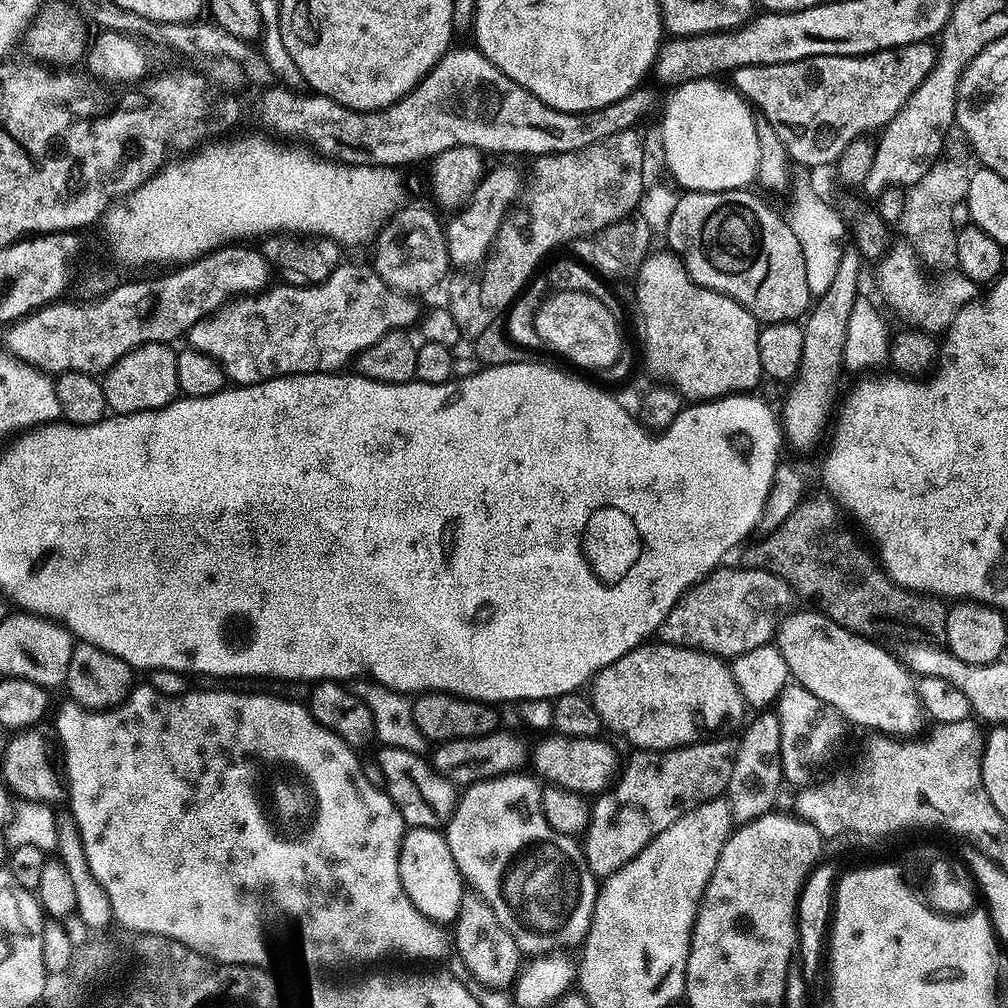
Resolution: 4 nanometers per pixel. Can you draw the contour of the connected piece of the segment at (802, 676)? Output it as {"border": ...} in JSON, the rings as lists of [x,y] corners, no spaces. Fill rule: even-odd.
{"border":[[[819,610],[811,611],[789,611],[779,621],[776,629],[774,645],[786,660],[789,677],[795,683],[805,687],[811,694],[817,695],[823,702],[834,706],[849,725],[861,724],[864,728],[872,728],[868,730],[873,733],[887,734],[897,738],[919,733],[921,731],[919,728],[920,720],[922,721],[922,709],[916,693],[916,680],[912,673],[904,667],[897,657],[895,660],[882,645],[875,644],[875,639],[838,626],[838,622],[834,622]]]}

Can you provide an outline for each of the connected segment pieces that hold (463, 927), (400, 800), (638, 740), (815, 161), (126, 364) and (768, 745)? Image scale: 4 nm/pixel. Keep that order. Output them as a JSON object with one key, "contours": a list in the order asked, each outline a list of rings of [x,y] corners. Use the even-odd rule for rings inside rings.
{"contours":[[[[466,894],[462,898],[460,912],[454,921],[454,948],[457,953],[460,951],[460,960],[468,967],[469,974],[484,984],[480,986],[485,989],[511,989],[522,971],[522,953],[515,935],[480,894]]],[[[381,747],[374,759],[385,772],[386,791],[398,806],[405,825],[413,828],[435,828],[447,825],[454,814],[458,801],[458,788],[440,772],[421,753],[397,748]]],[[[663,642],[639,644],[596,673],[590,681],[591,688],[590,699],[594,710],[598,710],[601,725],[614,735],[629,740],[636,750],[664,752],[667,748],[699,744],[701,740],[715,737],[719,728],[724,734],[735,733],[746,720],[746,703],[735,684],[731,667],[721,657],[699,652],[696,648],[676,648]]],[[[931,43],[907,44],[901,48],[883,48],[865,56],[811,56],[781,64],[751,64],[731,73],[730,84],[741,96],[769,119],[784,143],[789,157],[808,168],[835,165],[842,150],[858,137],[875,133],[902,110],[902,106],[922,86],[926,74],[936,64],[936,48]]],[[[167,343],[143,344],[127,352],[102,376],[109,409],[116,414],[149,412],[155,408],[165,408],[167,404],[172,403],[180,392],[177,355],[177,349],[172,349]]],[[[761,711],[751,720],[752,717],[743,725],[742,731],[739,733],[734,774],[730,774],[726,793],[733,821],[737,825],[748,824],[751,820],[756,820],[759,816],[773,811],[777,807],[776,799],[780,796],[780,784],[785,783],[782,758],[780,757],[782,737],[779,719],[775,711]]]]}

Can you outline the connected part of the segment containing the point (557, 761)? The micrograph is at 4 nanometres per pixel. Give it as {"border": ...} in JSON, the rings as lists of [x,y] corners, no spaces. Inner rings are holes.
{"border":[[[548,734],[544,737],[546,737],[545,740],[537,748],[535,745],[532,756],[533,763],[536,762],[537,773],[535,772],[535,775],[541,781],[552,786],[581,792],[583,796],[589,798],[603,794],[613,787],[622,768],[622,756],[620,760],[619,754],[604,741],[604,738],[594,736],[566,737],[559,734]]]}

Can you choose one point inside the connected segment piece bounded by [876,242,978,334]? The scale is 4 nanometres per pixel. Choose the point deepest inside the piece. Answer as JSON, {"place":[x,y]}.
{"place":[931,308]}

